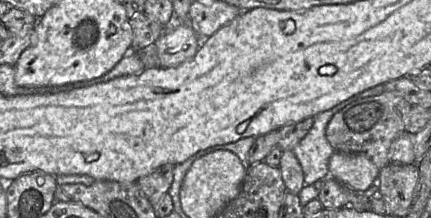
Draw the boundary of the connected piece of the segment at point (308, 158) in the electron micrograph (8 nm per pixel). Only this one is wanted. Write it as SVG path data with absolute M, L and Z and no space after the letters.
M384 85L372 87L315 116L311 129L292 150L302 167L305 185L312 185L320 179L331 177L329 176L328 164L335 150L326 138L326 128L331 118L357 100L380 95L384 92Z

